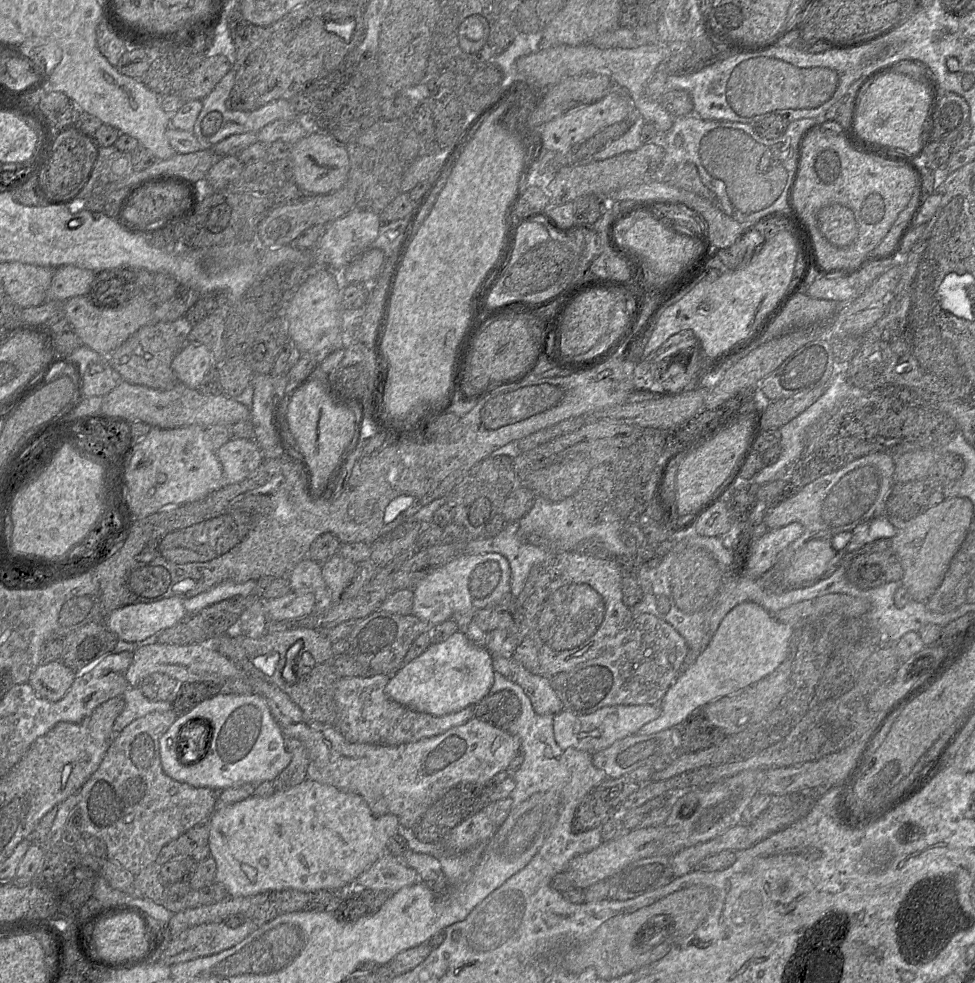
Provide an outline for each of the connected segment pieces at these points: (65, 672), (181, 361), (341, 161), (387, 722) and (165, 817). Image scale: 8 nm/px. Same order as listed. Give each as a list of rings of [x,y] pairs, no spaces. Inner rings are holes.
[[[61,660],[41,663],[31,674],[29,683],[35,693],[48,701],[59,701],[71,688],[77,673]]]
[[[186,343],[172,362],[178,383],[198,390],[203,379],[215,368],[214,357],[202,344]]]
[[[329,131],[309,133],[293,144],[290,160],[293,165],[293,182],[305,195],[333,193],[346,185],[350,170],[348,151]]]
[[[385,674],[339,679],[334,691],[336,704],[334,726],[347,741],[398,746],[440,735],[453,727],[465,724],[475,717],[473,706],[442,716],[411,710],[393,701],[385,694],[385,687],[389,680],[390,676]]]
[[[173,710],[155,711],[145,715],[144,717],[132,721],[121,732],[115,735],[113,742],[110,745],[109,749],[107,750],[98,769],[92,774],[90,779],[78,791],[77,811],[81,815],[83,834],[88,836],[94,836],[103,840],[107,847],[107,859],[109,859],[111,862],[115,864],[120,864],[134,875],[139,874],[143,869],[145,869],[148,866],[156,865],[158,855],[161,849],[166,844],[177,839],[179,836],[184,834],[186,831],[188,831],[195,825],[204,821],[208,821],[210,816],[215,811],[217,791],[205,787],[196,788],[188,784],[178,782],[167,776],[163,771],[161,758],[160,758],[159,741],[160,738],[164,735],[164,733],[170,728],[172,723],[175,722],[179,717],[180,716],[177,713],[175,713]]]

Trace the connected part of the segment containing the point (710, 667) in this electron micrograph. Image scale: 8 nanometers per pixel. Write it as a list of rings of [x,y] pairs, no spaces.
[[[754,602],[732,608],[720,622],[715,634],[695,662],[679,672],[659,702],[661,714],[637,734],[653,734],[680,725],[697,707],[731,695],[772,673],[790,657],[793,627],[775,619],[773,613]]]

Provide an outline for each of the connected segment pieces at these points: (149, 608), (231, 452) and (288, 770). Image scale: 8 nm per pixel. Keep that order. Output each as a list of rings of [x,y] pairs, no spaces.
[[[174,596],[123,606],[103,615],[101,621],[120,640],[143,644],[187,616],[184,599]]]
[[[231,439],[216,452],[222,466],[224,485],[239,483],[249,477],[264,461],[254,439]]]
[[[292,738],[285,739],[285,747],[292,758],[288,766],[274,780],[275,791],[296,786],[307,779],[309,757],[306,747],[299,740]]]

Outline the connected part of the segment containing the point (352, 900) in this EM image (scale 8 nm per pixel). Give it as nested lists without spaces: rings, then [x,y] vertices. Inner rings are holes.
[[[362,889],[342,902],[333,913],[341,920],[355,921],[362,916],[377,912],[390,894],[387,891]]]

